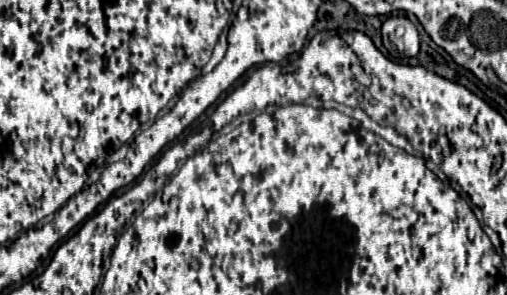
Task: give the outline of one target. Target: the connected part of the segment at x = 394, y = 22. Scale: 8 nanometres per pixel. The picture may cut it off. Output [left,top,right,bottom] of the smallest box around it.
[383,17,419,57]

